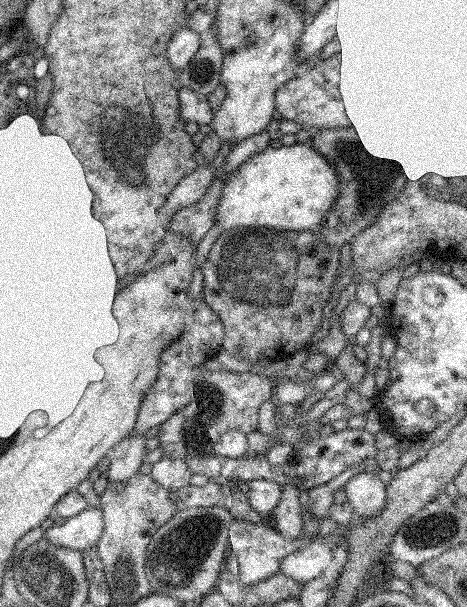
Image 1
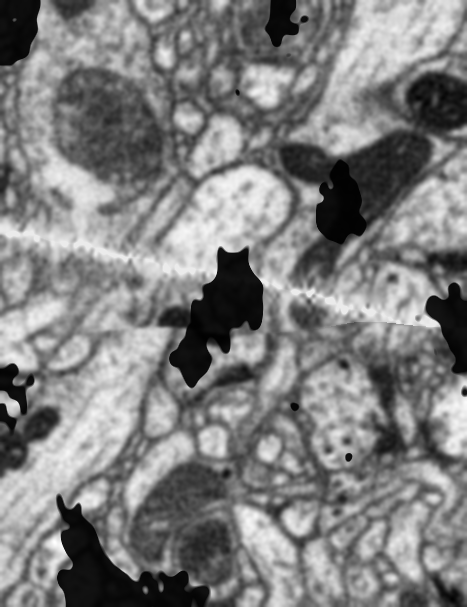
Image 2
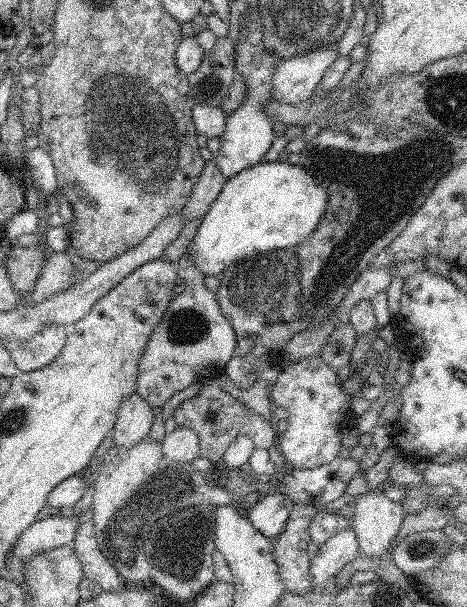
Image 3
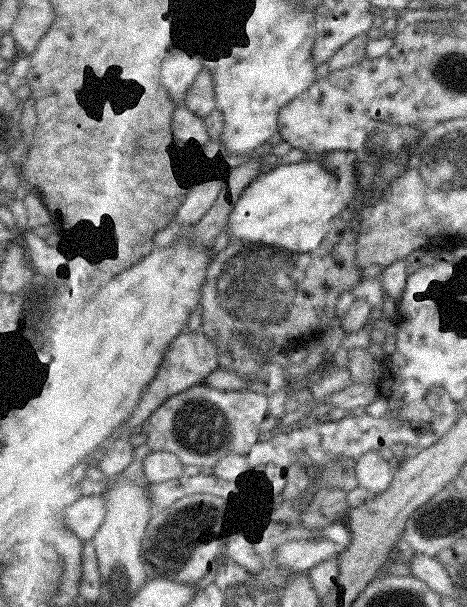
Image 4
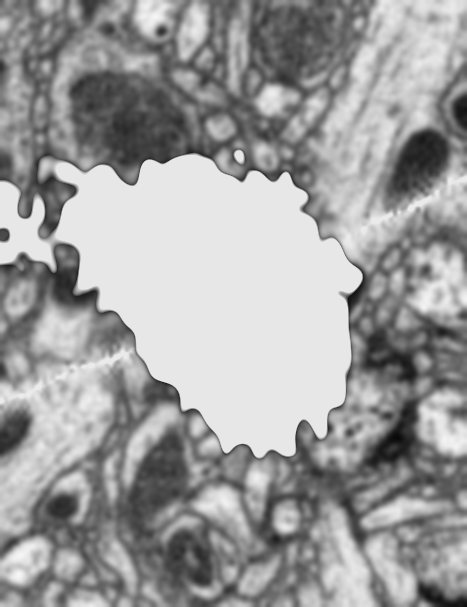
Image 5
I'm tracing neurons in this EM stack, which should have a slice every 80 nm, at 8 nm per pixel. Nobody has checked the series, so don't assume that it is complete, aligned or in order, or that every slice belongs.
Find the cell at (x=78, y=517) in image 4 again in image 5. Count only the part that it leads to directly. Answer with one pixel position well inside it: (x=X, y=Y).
(x=27, y=561)

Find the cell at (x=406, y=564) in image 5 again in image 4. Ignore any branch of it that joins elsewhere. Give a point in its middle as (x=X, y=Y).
(x=372, y=474)

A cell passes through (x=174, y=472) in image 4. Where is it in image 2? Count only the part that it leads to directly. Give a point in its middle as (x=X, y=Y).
(x=213, y=440)

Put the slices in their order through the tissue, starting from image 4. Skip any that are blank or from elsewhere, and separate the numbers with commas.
4, 1, 3, 2, 5

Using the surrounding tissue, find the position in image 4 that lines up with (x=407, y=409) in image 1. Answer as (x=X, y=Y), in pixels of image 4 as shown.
(x=417, y=397)

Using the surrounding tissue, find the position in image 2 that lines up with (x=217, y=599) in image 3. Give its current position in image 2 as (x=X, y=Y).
(x=243, y=600)

